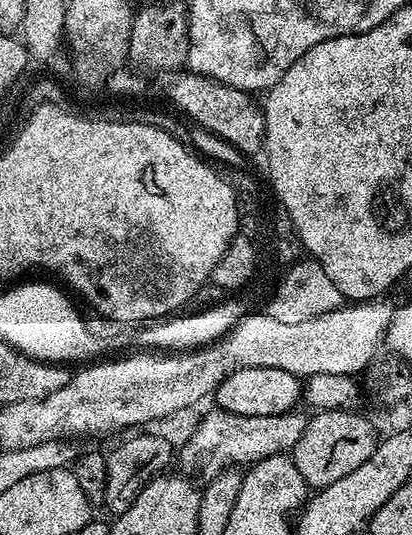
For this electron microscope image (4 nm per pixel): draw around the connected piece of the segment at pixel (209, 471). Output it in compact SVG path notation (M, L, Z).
M212 410L197 424L189 441L179 448L179 464L186 473L198 472L204 478L212 478L234 466L257 464L263 458L292 453L295 442L303 434L307 416L301 410L273 414L271 416L244 416L220 410Z

